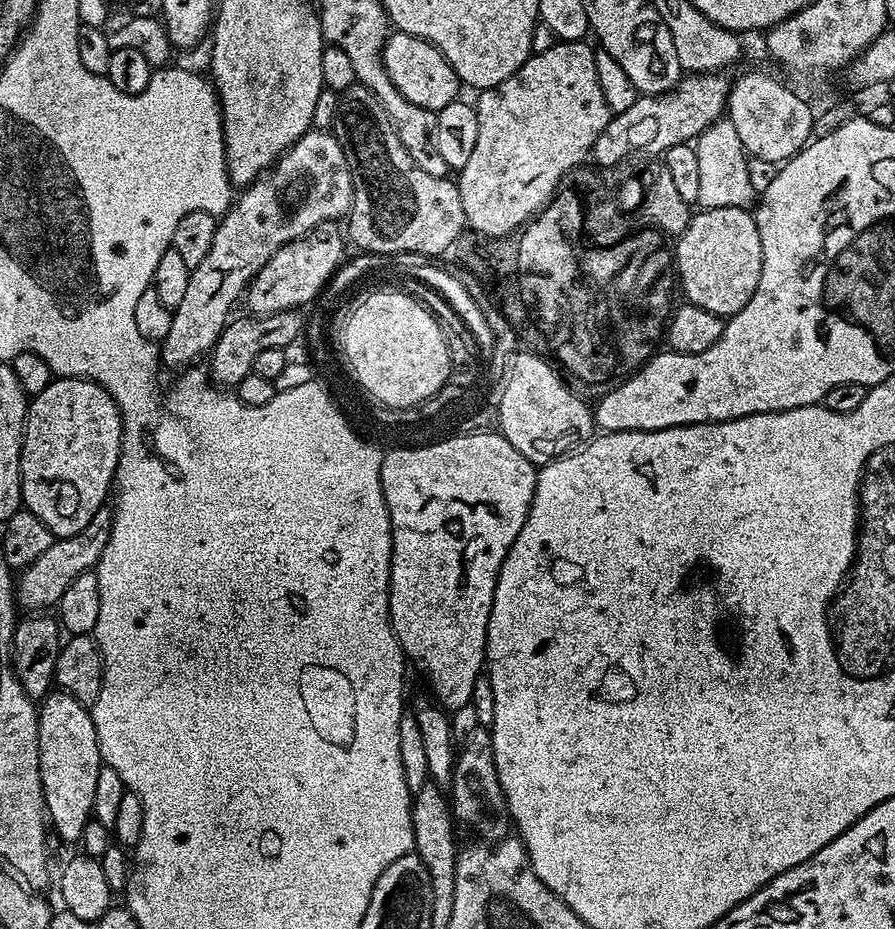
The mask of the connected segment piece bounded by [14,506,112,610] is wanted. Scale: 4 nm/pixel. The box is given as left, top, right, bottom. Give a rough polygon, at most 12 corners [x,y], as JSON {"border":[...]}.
{"border":[[105,506],[53,539],[15,581],[24,610],[59,605],[78,574],[95,569],[112,529]]}

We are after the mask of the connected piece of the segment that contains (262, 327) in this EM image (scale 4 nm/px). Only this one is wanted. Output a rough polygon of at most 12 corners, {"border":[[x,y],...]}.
{"border":[[299,311],[245,315],[206,360],[213,384],[235,389],[262,350],[305,331]]}

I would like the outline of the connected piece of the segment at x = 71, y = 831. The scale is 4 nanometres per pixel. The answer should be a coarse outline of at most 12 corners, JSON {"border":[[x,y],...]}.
{"border":[[49,691],[38,762],[50,828],[78,842],[102,766],[91,711]]}

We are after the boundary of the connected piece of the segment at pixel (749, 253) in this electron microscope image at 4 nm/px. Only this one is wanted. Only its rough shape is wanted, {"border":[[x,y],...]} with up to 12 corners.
{"border":[[695,213],[674,246],[685,299],[725,318],[753,297],[755,215]]}

